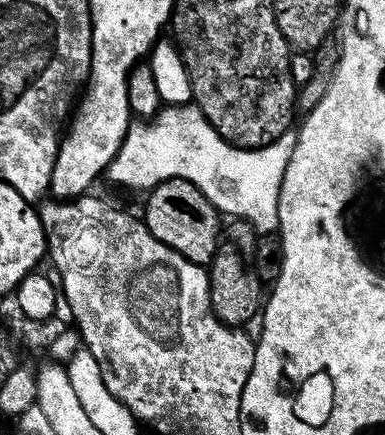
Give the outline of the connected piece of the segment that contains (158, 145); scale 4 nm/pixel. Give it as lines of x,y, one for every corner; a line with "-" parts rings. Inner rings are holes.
193,104
184,106
168,106
160,110
149,122
133,123
126,131
125,140
117,152
117,156
106,169
106,176
116,184
130,188
151,190
168,179
186,179
204,192
205,198
218,209
221,215
230,214
246,221
257,234
272,235
278,229
277,200
279,186
288,162
289,141
279,139
271,149
260,148
248,150
226,142
207,122
203,112

